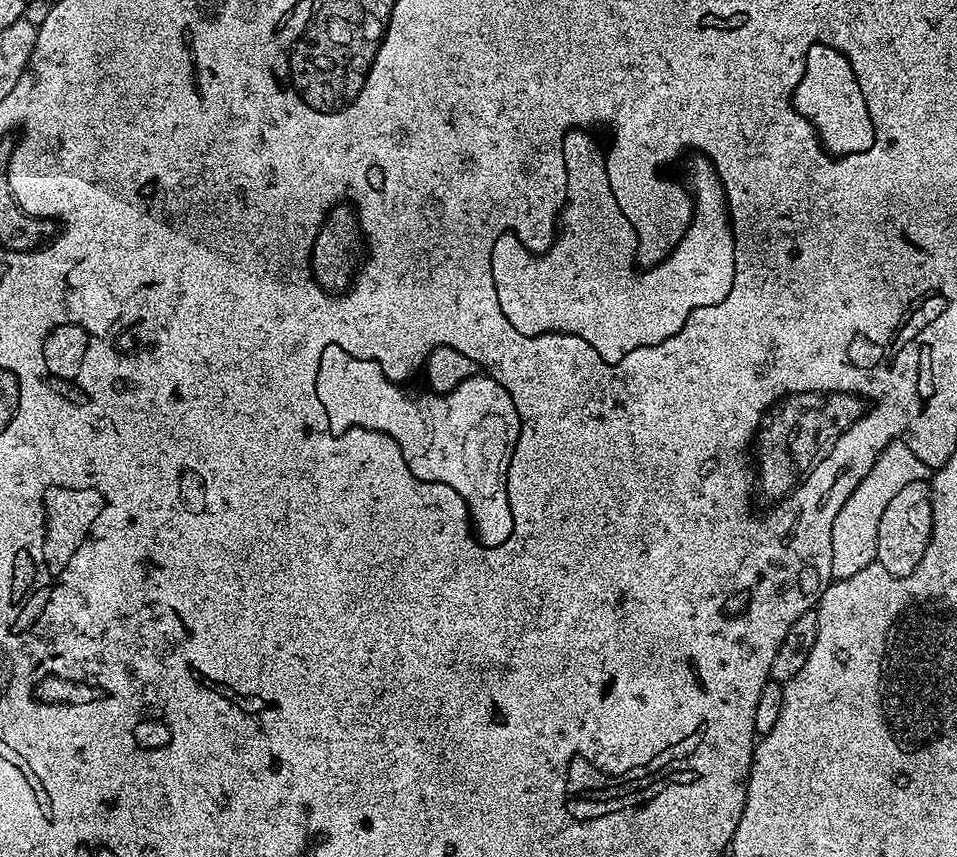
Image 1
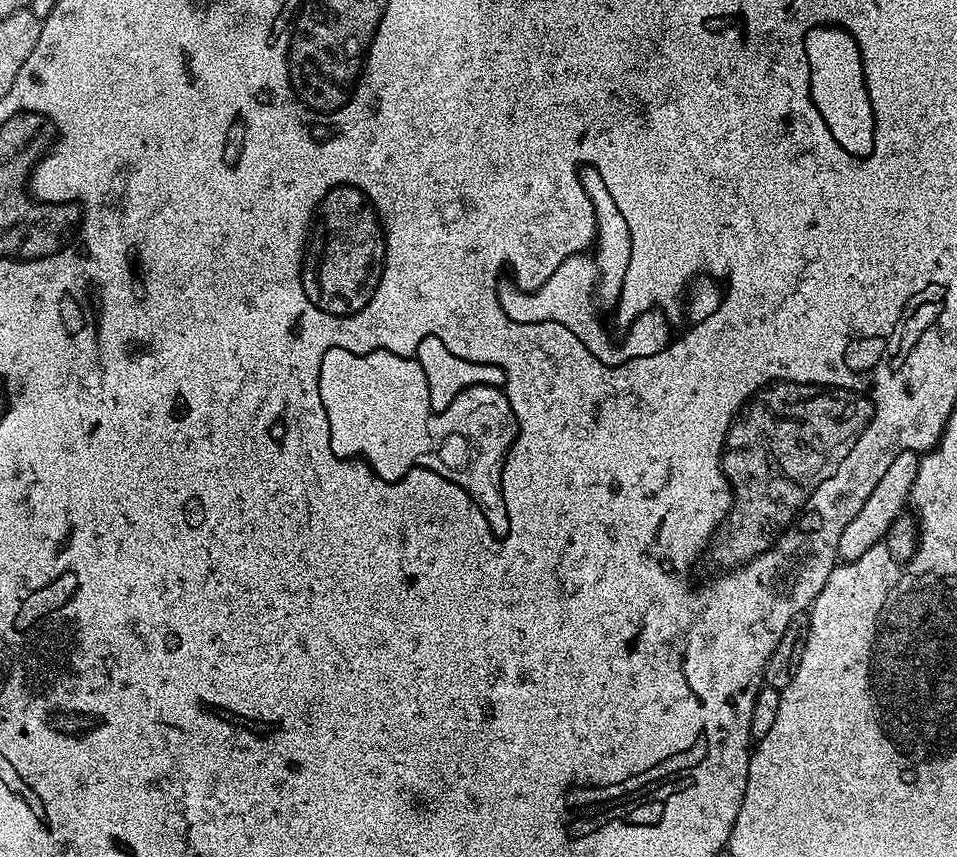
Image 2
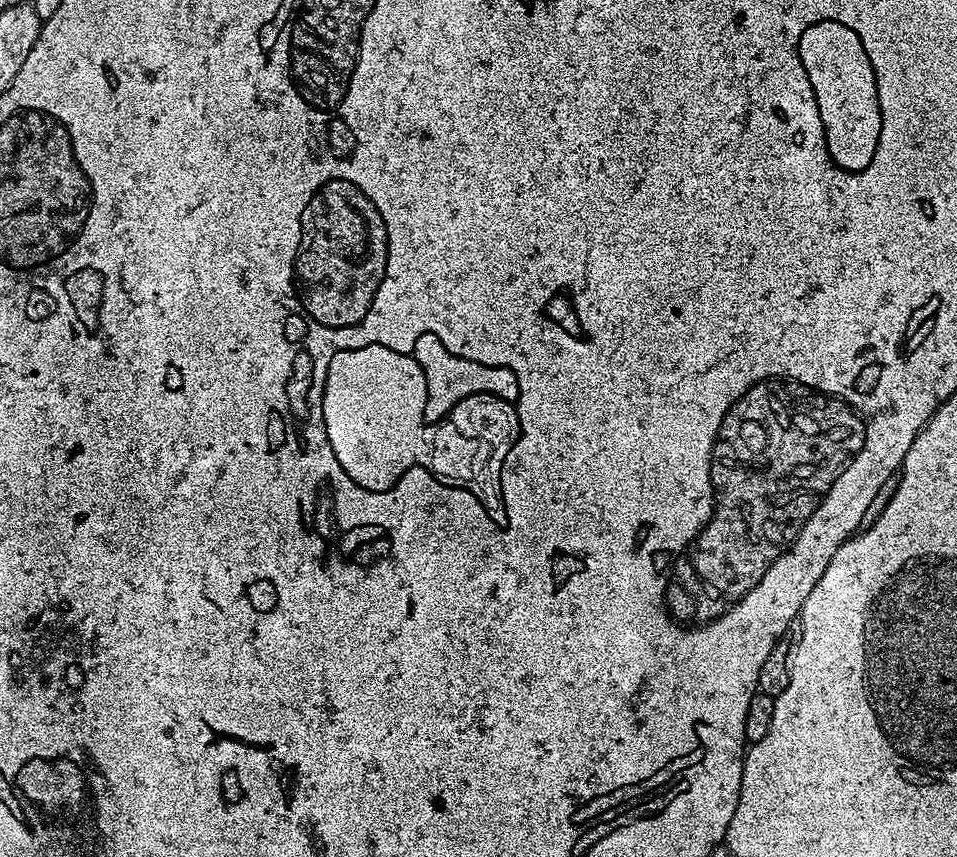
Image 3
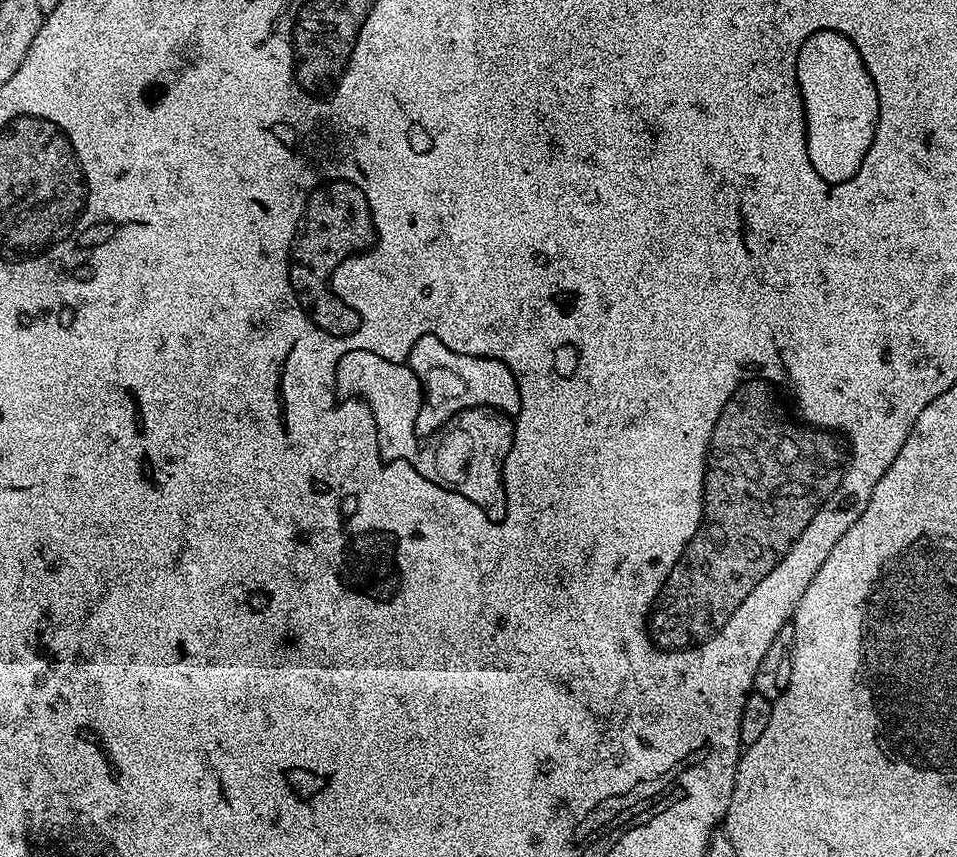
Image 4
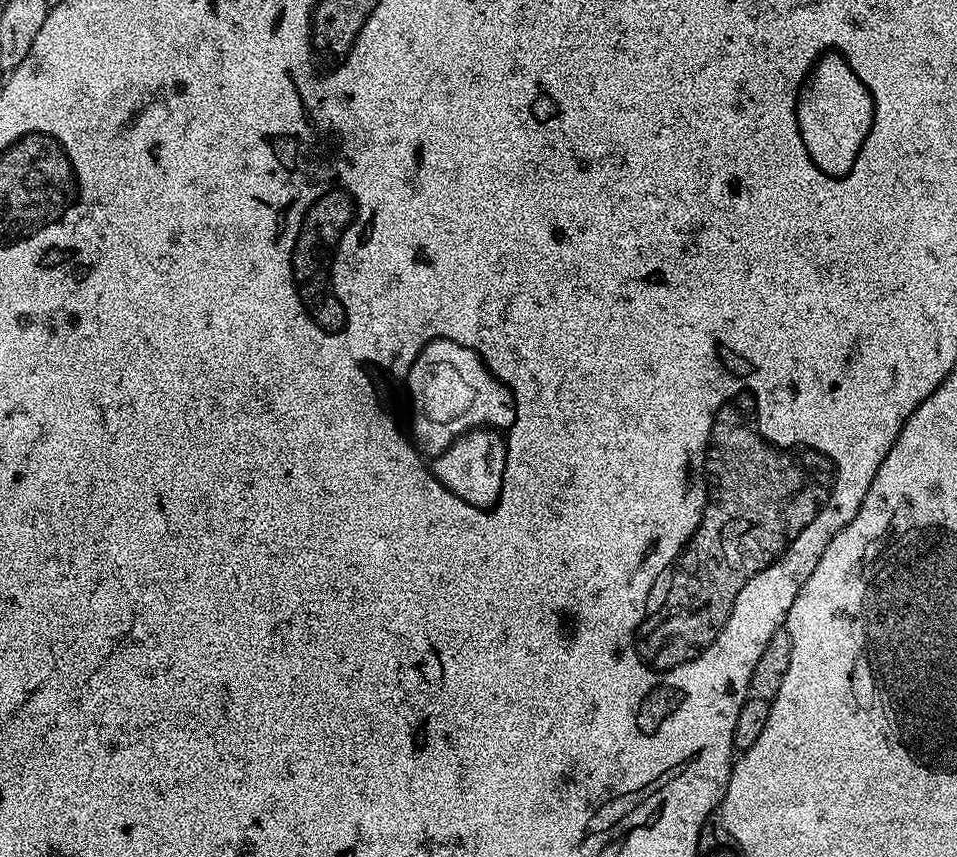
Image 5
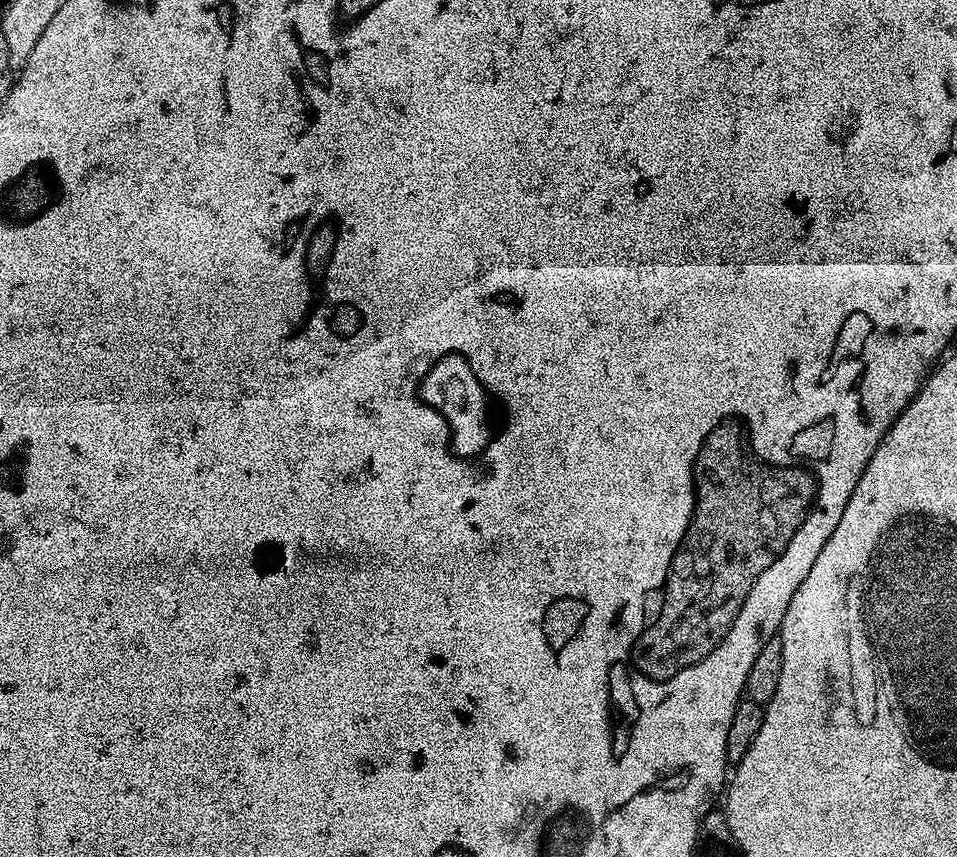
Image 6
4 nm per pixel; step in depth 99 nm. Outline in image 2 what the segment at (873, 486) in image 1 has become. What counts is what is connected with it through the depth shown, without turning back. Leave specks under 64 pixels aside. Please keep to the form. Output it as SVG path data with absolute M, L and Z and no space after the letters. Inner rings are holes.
M903 452L898 454L898 458L894 458L894 462L890 462L890 470L882 474L878 486L874 486L870 498L866 498L862 510L858 510L858 514L854 514L850 522L846 522L846 530L842 530L842 538L838 538L838 557L843 563L849 564L862 558L866 550L870 550L885 539L892 524L905 511L903 510L904 504L906 508L909 503L919 465L920 456L915 452Z

